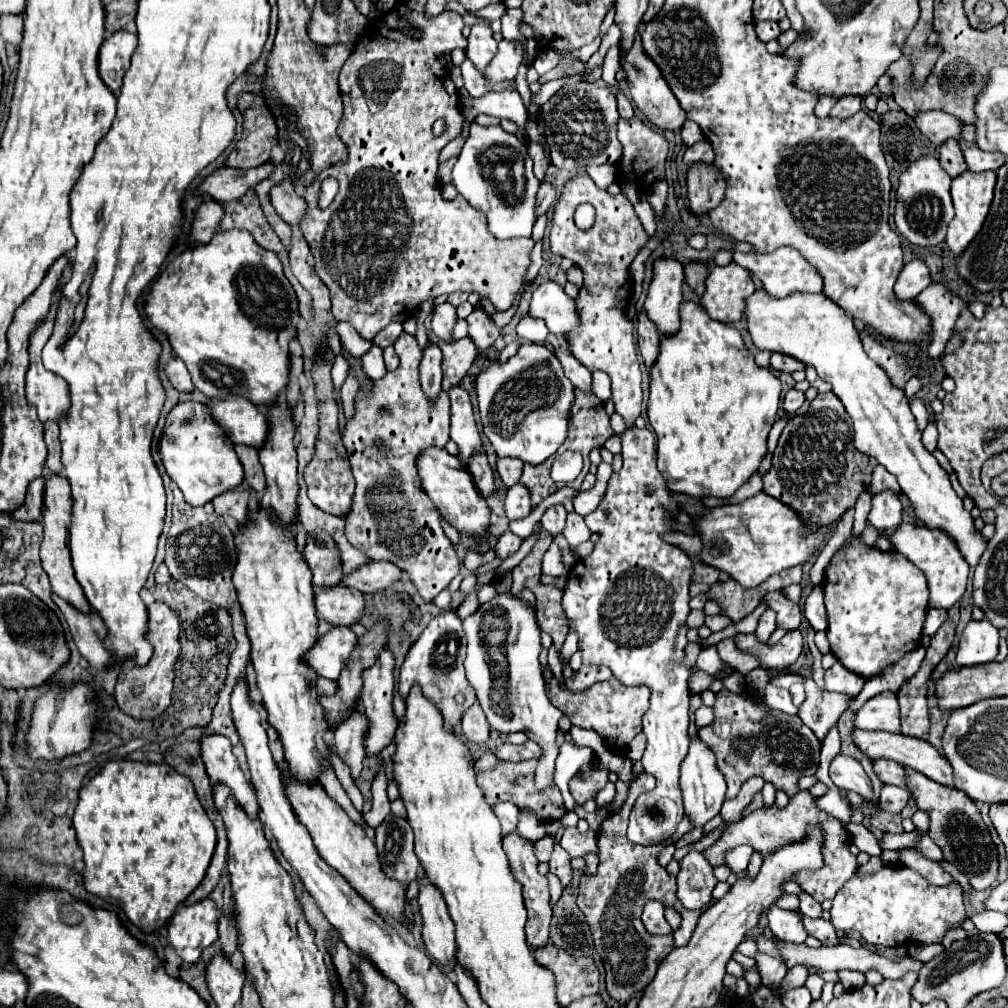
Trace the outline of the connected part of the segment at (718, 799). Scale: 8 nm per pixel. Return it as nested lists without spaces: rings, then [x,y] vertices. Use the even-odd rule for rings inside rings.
[[[694,738],[690,742],[688,756],[684,758],[682,776],[680,776],[680,790],[682,790],[682,800],[684,800],[684,816],[690,820],[692,828],[702,828],[722,808],[724,794],[726,794],[726,782],[716,768],[714,754],[698,738]]]

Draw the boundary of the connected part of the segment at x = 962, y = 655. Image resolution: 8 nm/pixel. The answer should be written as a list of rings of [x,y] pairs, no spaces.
[[[972,620],[958,640],[956,662],[958,666],[976,666],[994,662],[998,654],[998,628],[986,620]]]

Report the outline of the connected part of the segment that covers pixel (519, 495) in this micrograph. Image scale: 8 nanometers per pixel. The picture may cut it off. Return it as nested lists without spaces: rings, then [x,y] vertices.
[[[522,484],[508,488],[506,498],[504,498],[504,512],[506,512],[508,520],[526,518],[532,512],[530,494],[528,494],[528,490]]]

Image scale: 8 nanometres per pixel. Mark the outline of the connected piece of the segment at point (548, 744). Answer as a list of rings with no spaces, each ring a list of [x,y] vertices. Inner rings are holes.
[[[496,594],[494,600],[488,604],[482,604],[476,614],[464,620],[464,632],[468,638],[468,656],[466,656],[466,678],[470,686],[476,692],[476,698],[482,704],[482,710],[488,716],[490,728],[498,732],[524,732],[528,740],[536,742],[542,748],[542,754],[538,758],[538,768],[536,768],[536,788],[546,790],[554,786],[554,762],[558,756],[558,720],[562,718],[562,712],[550,704],[546,698],[546,688],[544,688],[544,676],[540,670],[538,654],[542,650],[540,644],[540,626],[536,624],[536,614],[532,608],[526,606],[520,598],[512,594]]]

